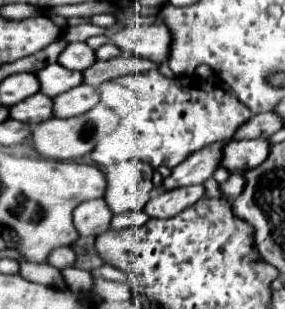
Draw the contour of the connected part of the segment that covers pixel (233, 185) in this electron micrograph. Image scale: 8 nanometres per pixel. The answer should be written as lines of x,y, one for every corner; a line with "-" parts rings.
232,173
230,175
230,179
226,181
226,183
222,183
220,185
220,191
222,191
222,195
226,197
226,199
236,199
240,193
242,193
242,189
244,189
244,177
242,177
242,173

